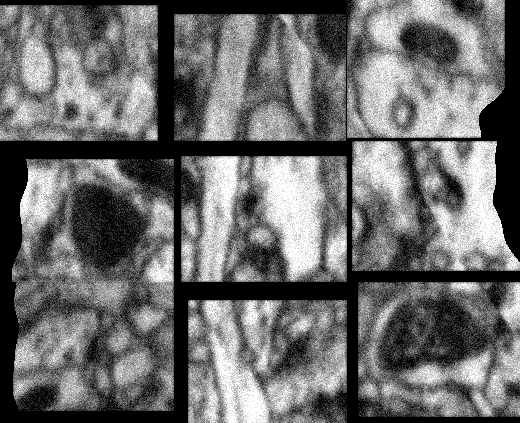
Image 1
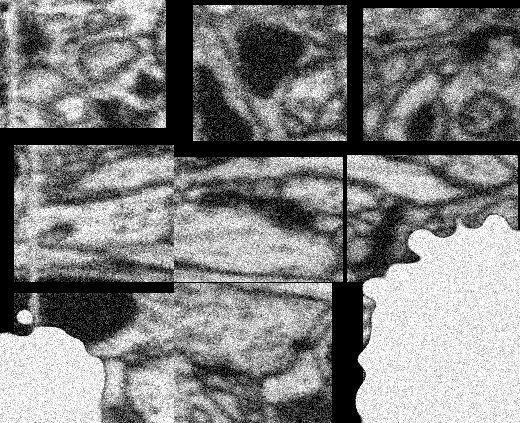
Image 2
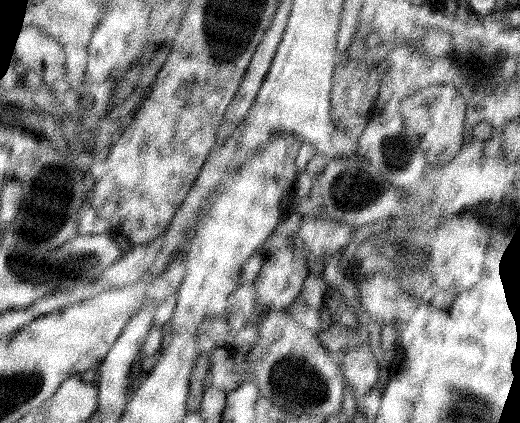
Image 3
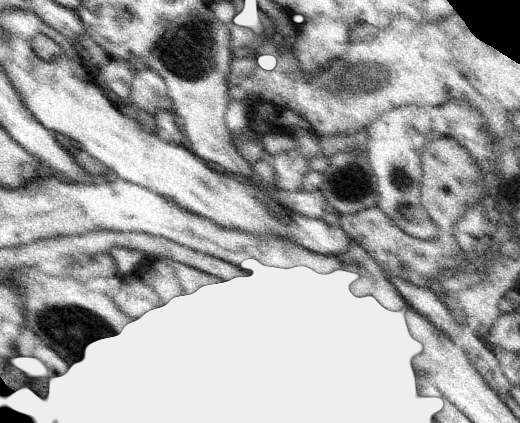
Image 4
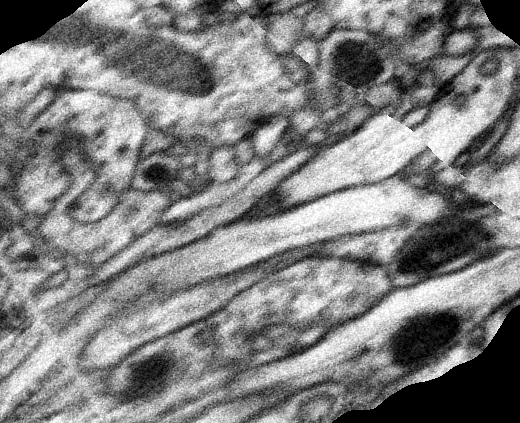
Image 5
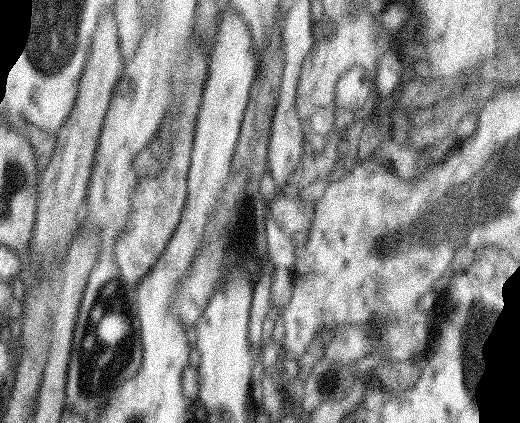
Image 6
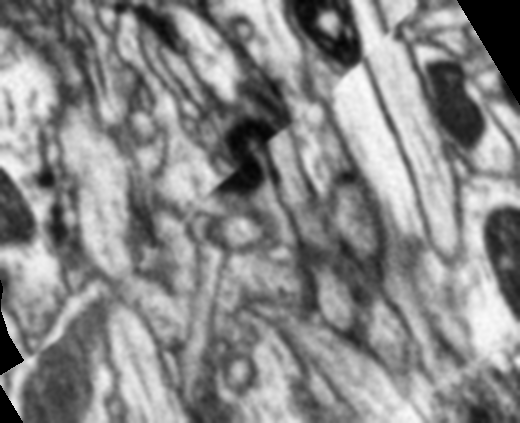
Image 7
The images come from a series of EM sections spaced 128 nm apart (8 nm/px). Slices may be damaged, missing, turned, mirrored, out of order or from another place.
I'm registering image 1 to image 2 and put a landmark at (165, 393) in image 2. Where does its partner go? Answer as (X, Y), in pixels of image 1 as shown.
(407, 89)

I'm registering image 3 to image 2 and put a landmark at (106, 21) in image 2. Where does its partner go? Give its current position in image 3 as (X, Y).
(473, 132)

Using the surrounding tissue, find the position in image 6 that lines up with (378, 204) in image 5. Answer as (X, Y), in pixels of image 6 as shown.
(178, 313)

